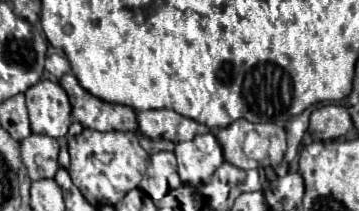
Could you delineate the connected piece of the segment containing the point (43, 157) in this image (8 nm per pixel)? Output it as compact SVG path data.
M31 133L25 141L21 141L21 159L27 167L31 181L55 177L59 165L59 141L47 135Z

